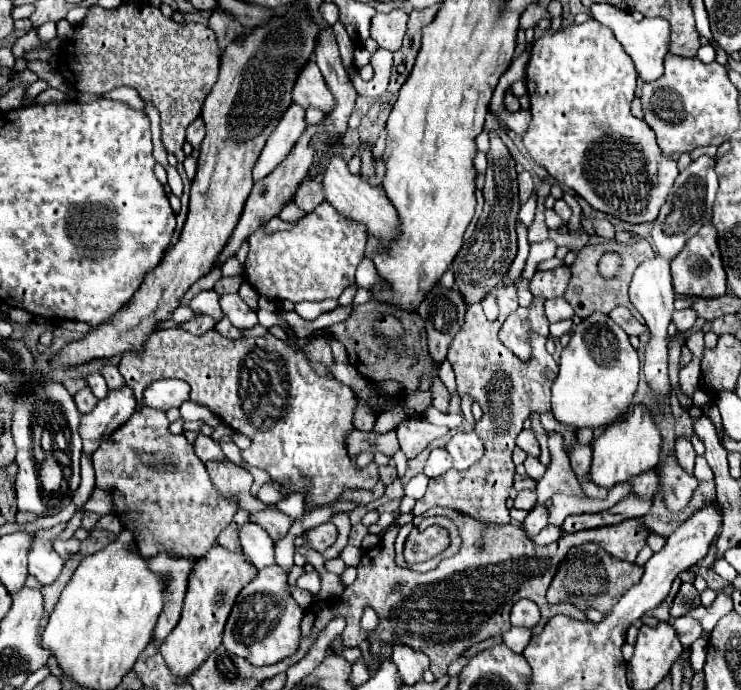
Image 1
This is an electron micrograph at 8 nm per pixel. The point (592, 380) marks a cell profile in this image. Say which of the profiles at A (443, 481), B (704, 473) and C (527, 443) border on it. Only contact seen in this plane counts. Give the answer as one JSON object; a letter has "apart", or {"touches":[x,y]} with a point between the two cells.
{"A":{"touches":[550,388]},"B":"apart","C":"apart"}

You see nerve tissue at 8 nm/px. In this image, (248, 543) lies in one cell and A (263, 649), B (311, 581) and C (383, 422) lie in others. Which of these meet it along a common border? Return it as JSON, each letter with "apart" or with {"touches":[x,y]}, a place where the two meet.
{"A":{"touches":[266,567]},"B":"apart","C":"apart"}

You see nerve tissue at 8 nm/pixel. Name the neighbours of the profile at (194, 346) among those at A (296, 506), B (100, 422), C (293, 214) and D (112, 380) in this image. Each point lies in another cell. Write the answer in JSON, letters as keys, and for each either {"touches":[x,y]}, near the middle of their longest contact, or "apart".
{"A":{"touches":[299,493]},"B":{"touches":[132,394]},"C":"apart","D":{"touches":[121,374]}}

